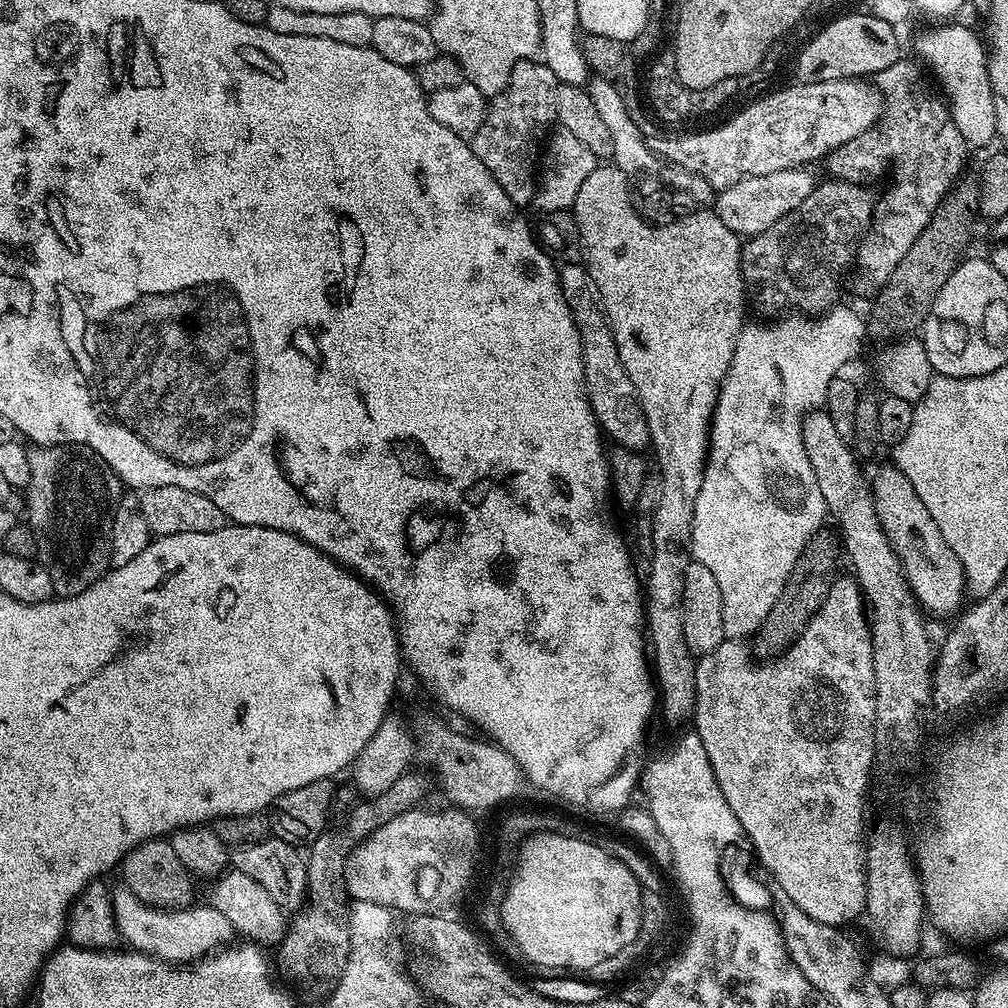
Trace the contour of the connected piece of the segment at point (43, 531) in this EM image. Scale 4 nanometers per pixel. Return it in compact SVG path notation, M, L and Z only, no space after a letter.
M46 444L29 447L27 451L30 460L30 480L26 487L26 523L38 542L38 559L50 574L52 591L57 597L76 596L109 571L114 514L122 499L122 481L107 464L80 446Z

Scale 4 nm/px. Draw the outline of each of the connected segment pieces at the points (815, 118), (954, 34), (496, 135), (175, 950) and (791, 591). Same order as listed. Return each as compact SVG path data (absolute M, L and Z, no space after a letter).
M864 78L813 84L796 82L793 85L793 88L780 88L777 92L769 91L764 96L764 103L756 104L720 131L696 136L696 139L683 139L679 143L673 143L673 140L652 139L650 147L656 156L665 161L679 162L686 169L698 169L699 174L704 176L714 189L723 190L748 176L774 174L774 170L802 168L812 166L815 160L823 161L835 148L850 142L850 138L858 138L858 134L873 128L884 110L884 96L875 83Z
M944 24L939 32L928 32L921 36L918 42L918 52L922 56L921 61L929 66L936 76L945 98L952 121L958 127L958 132L966 144L972 140L984 140L991 145L996 136L996 107L993 100L993 88L990 86L987 51L983 41L968 28L960 28L955 24Z
M523 60L512 71L507 88L499 96L491 97L482 126L470 137L474 154L478 154L482 166L494 174L494 182L506 190L506 198L513 200L517 206L531 205L536 194L536 171L542 152L541 145L539 148L536 143L549 135L548 127L551 124L557 123L557 83L554 70L547 68L543 62Z
M123 886L117 888L112 892L112 909L119 937L128 943L125 945L129 949L181 965L207 956L217 951L222 942L233 939L230 918L212 907L211 903L196 902L187 908L155 908L153 904L144 904L130 889Z
M821 530L808 539L808 547L798 558L798 562L792 567L784 588L778 594L774 606L766 614L766 618L760 624L760 631L755 633L755 647L765 653L765 657L772 658L784 651L793 640L800 636L800 631L808 625L810 618L822 606L822 602L830 594L830 586L836 581L838 569L836 559L842 556L842 541L835 531Z

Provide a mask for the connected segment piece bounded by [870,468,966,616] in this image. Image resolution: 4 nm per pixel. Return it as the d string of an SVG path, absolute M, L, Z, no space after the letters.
M880 468L876 477L871 477L870 487L882 530L904 567L904 577L919 607L925 613L933 612L936 616L959 613L966 597L964 567L958 554L950 550L950 542L940 536L930 510L926 510L918 498L912 481L896 468Z

